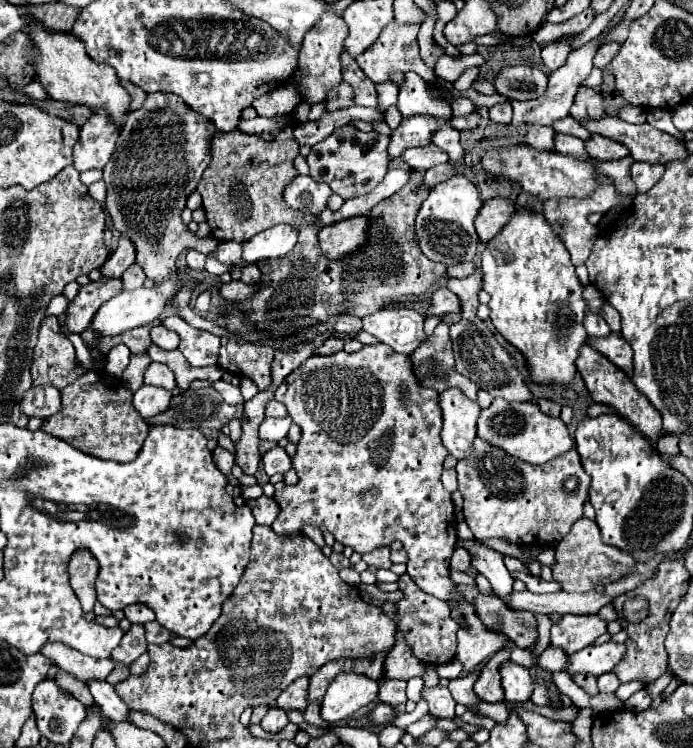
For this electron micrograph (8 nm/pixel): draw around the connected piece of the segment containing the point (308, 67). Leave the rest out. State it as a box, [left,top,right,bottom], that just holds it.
[302,11,346,103]

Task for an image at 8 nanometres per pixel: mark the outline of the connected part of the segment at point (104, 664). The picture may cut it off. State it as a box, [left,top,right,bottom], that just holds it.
[40,643,114,681]

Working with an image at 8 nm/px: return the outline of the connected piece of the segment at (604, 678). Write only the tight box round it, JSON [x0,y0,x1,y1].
[598,673,618,693]

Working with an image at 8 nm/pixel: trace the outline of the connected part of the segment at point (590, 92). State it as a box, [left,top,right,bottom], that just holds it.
[570,87,606,121]

